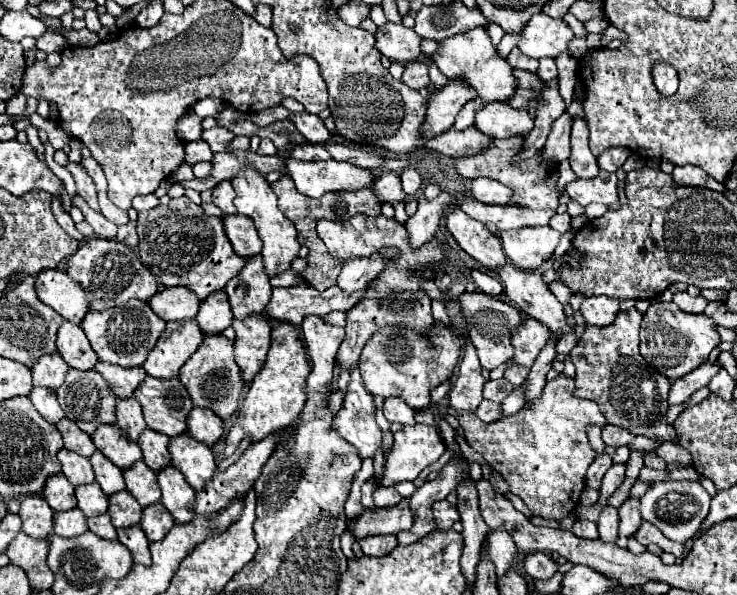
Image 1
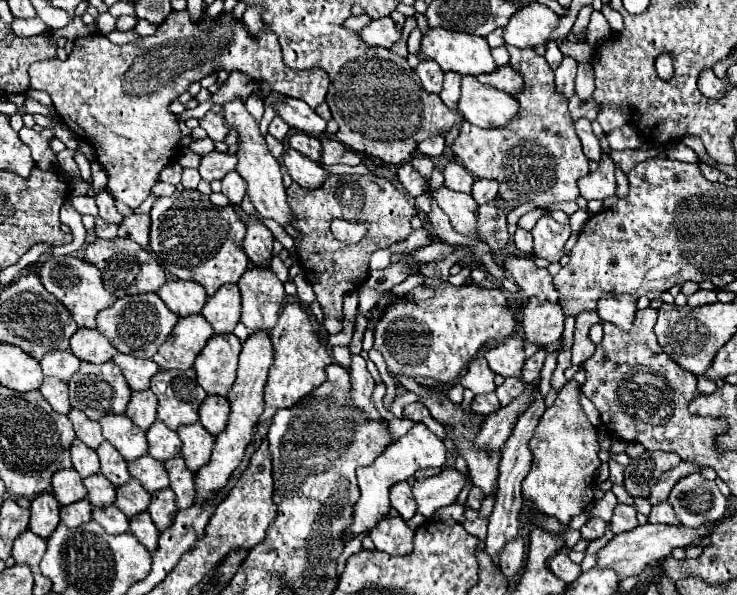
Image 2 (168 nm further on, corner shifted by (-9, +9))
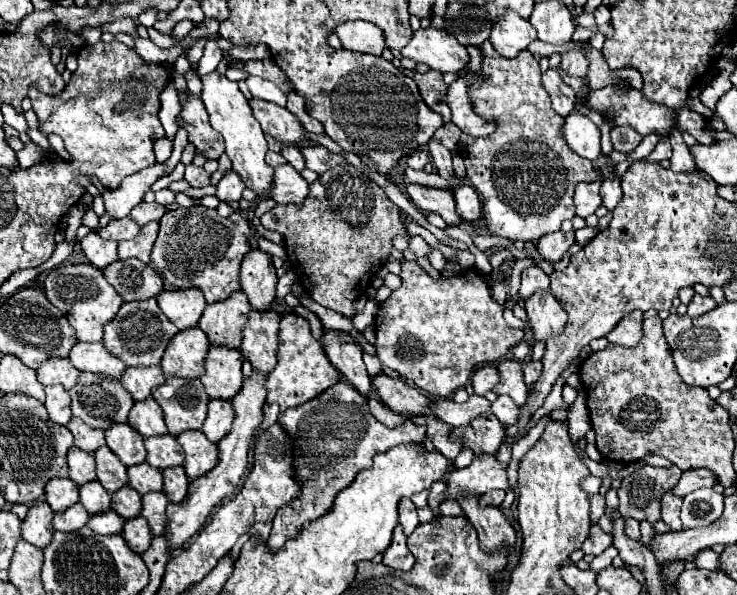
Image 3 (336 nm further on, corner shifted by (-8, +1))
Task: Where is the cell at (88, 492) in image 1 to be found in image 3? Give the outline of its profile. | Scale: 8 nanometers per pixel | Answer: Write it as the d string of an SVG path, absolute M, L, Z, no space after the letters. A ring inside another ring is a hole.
M91 480L81 486L81 498L79 502L89 514L101 514L111 508L111 494L103 490L103 486L97 480Z

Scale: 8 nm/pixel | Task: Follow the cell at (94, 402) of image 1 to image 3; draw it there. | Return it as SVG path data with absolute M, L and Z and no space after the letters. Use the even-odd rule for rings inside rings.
M81 374L69 394L73 400L73 416L101 430L115 422L127 422L127 414L135 404L119 380L95 374Z

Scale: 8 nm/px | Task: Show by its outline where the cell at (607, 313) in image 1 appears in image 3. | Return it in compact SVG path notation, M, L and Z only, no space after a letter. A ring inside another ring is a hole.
M633 310L619 324L607 334L607 340L611 344L621 344L621 346L635 346L641 340L641 322L643 322L643 312Z

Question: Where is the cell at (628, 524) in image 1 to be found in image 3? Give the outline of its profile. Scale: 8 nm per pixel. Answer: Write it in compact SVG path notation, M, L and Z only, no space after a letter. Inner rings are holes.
M699 468L699 470L685 470L681 474L681 478L679 478L679 482L671 488L671 492L675 496L683 498L687 492L693 492L693 490L703 488L703 486L711 488L711 486L715 486L715 482L717 482L715 476L711 476L711 472L707 472L703 468Z

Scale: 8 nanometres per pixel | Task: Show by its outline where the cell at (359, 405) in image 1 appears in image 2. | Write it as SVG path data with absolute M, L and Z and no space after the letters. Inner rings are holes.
M352 356L352 364L350 364L350 382L352 382L352 402L356 404L356 408L360 408L362 412L368 414L368 418L378 420L380 414L374 408L370 396L374 390L374 378L370 376L368 368L366 368L366 360L362 356Z

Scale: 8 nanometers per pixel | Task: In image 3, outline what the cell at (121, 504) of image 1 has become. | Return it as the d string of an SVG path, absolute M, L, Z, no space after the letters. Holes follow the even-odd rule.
M127 486L127 488L121 488L119 492L113 492L111 510L117 512L121 518L125 520L137 518L141 514L141 508L143 508L143 498L135 488Z

